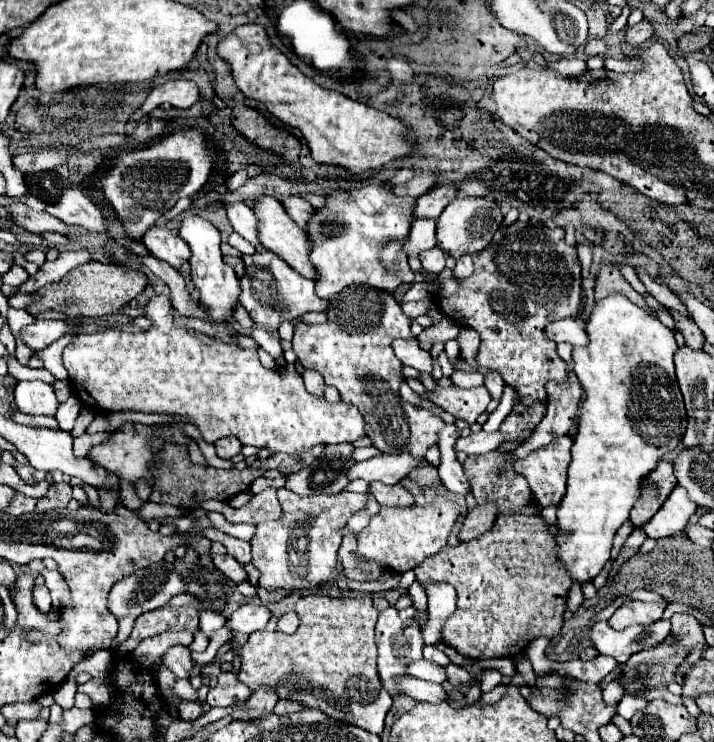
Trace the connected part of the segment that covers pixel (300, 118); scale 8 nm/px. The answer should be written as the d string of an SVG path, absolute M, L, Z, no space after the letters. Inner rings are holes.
M245 24L233 30L219 42L217 54L229 62L233 78L245 96L263 102L273 116L303 132L315 162L343 166L353 174L359 174L409 154L409 132L399 120L359 104L341 92L317 86L299 68L295 68L283 52L271 46L259 24Z

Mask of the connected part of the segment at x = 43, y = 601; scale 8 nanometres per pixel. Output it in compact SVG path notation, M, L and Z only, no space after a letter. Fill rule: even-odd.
M47 586L33 588L33 600L35 600L35 606L41 612L49 612L51 610L51 594L49 594L49 588Z

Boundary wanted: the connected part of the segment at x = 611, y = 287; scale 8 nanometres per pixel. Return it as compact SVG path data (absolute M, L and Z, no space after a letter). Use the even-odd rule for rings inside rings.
M601 266L599 274L597 274L597 284L595 284L595 300L601 300L605 296L611 296L611 294L623 294L627 296L631 302L635 302L637 306L645 306L641 294L637 294L629 282L621 276L621 272L615 268L615 266Z

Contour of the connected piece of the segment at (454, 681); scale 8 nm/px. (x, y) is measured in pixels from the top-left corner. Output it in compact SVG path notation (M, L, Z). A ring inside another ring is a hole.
M453 663L445 667L445 671L449 676L449 683L454 686L458 686L471 680L471 675L466 671L465 668Z

